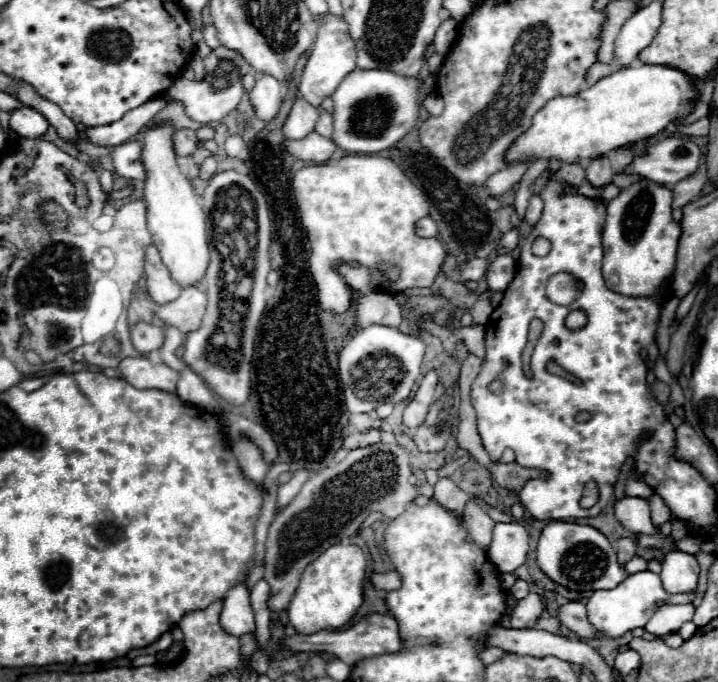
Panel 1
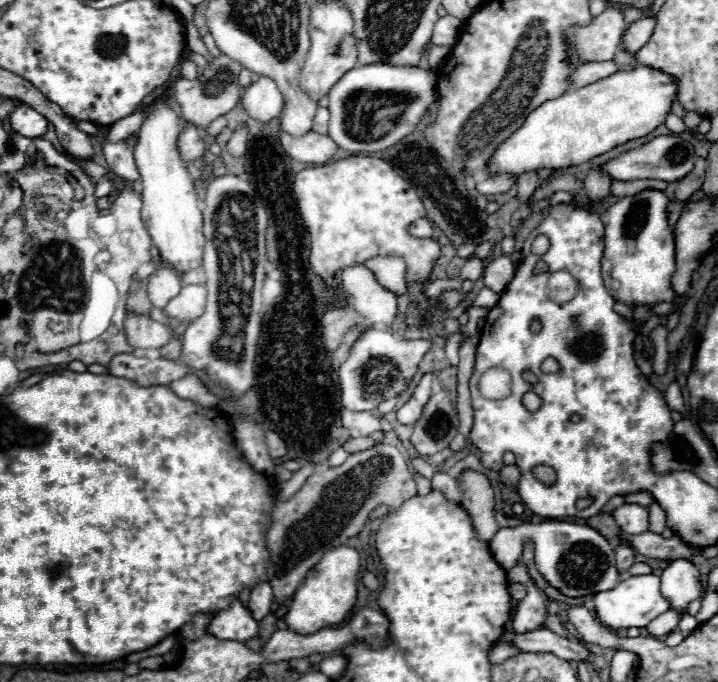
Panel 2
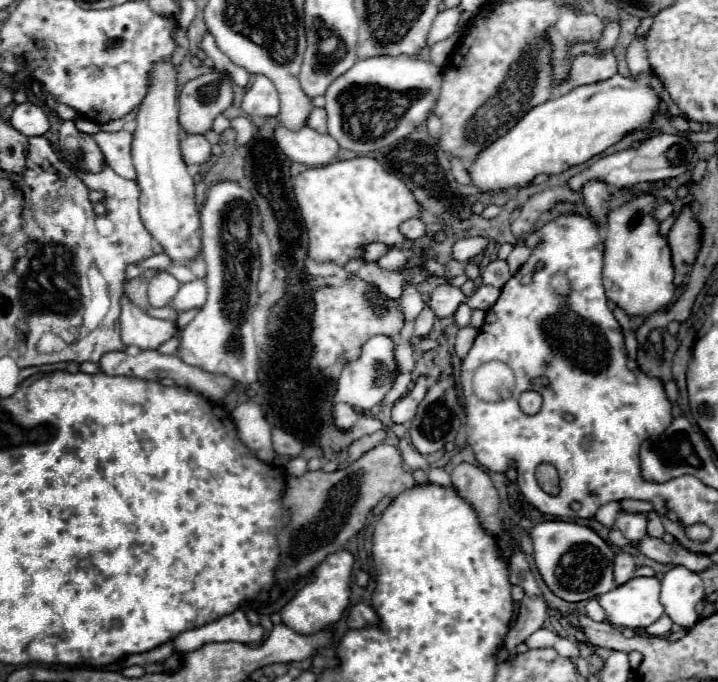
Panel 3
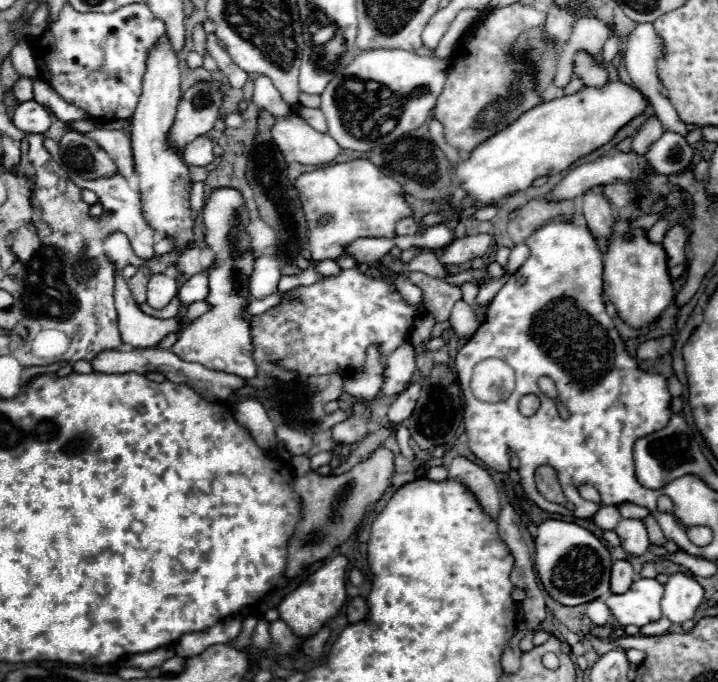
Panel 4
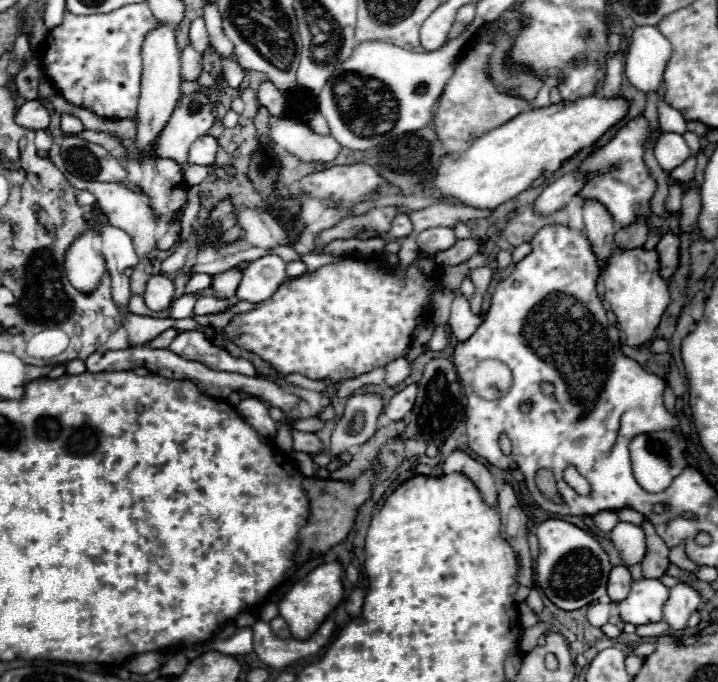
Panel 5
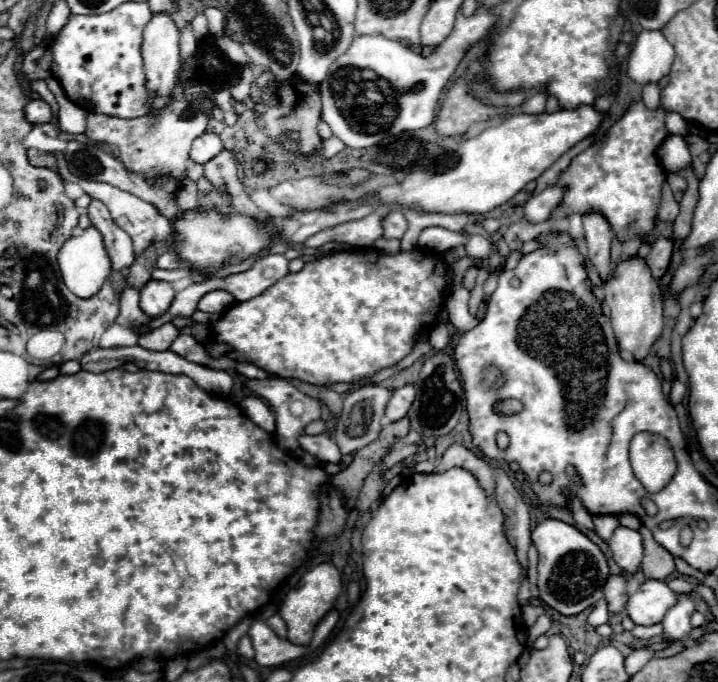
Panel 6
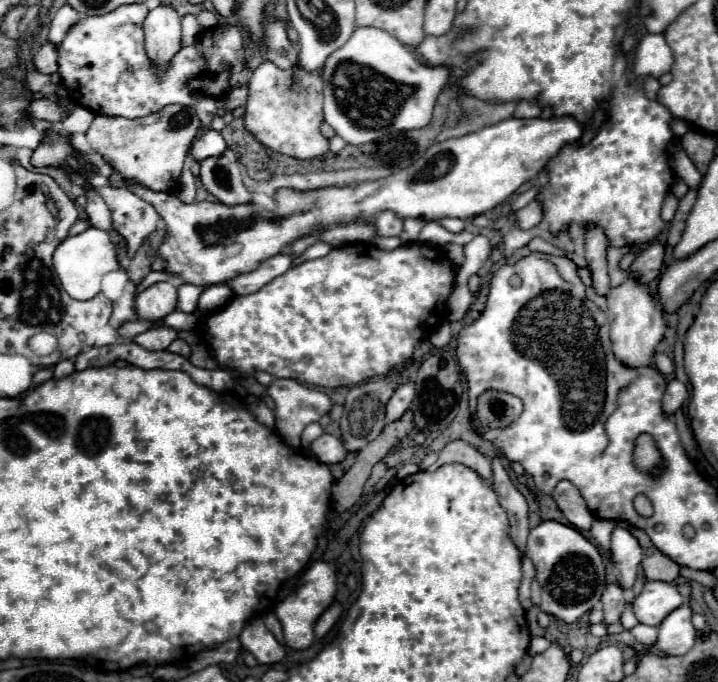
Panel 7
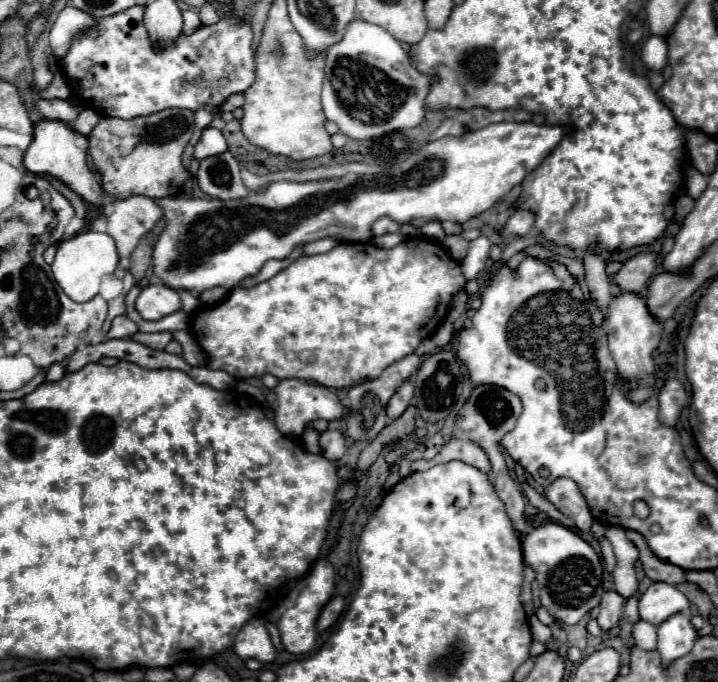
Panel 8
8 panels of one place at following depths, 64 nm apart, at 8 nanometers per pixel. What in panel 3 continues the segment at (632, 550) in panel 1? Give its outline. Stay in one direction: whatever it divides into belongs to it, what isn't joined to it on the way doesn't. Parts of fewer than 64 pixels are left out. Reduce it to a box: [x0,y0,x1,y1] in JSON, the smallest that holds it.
[614,552,636,584]

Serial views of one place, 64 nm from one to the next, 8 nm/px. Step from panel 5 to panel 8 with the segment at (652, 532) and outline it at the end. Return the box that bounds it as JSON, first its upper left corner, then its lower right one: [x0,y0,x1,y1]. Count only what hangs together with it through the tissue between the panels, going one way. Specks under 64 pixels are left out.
[626,530,684,584]

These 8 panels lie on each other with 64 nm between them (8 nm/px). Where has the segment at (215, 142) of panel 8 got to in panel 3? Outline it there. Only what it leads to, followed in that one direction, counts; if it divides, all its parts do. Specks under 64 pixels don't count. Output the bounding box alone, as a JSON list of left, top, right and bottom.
[180,134,210,164]

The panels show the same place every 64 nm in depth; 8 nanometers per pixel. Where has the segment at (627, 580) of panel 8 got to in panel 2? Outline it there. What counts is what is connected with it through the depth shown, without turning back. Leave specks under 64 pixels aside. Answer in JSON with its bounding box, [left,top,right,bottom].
[614,504,648,534]

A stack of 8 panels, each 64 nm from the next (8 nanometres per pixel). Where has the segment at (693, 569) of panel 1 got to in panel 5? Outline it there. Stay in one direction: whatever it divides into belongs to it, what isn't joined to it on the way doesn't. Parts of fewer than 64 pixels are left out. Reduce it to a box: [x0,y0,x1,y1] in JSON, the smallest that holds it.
[664,582,700,630]

